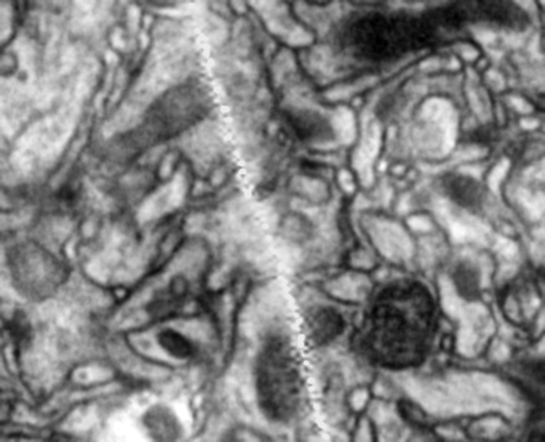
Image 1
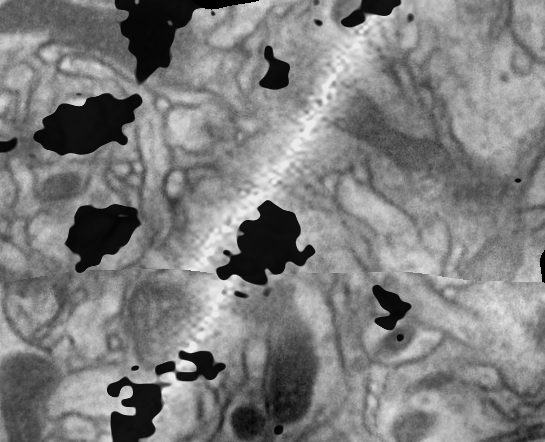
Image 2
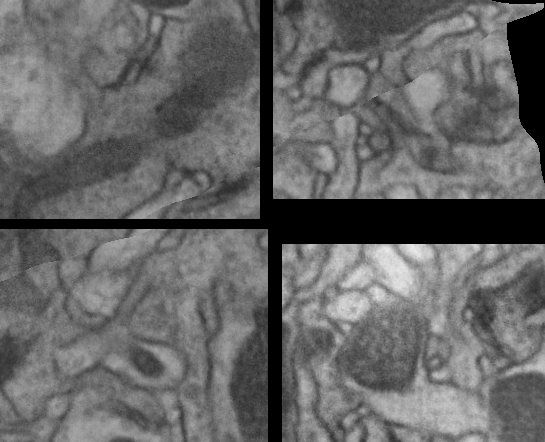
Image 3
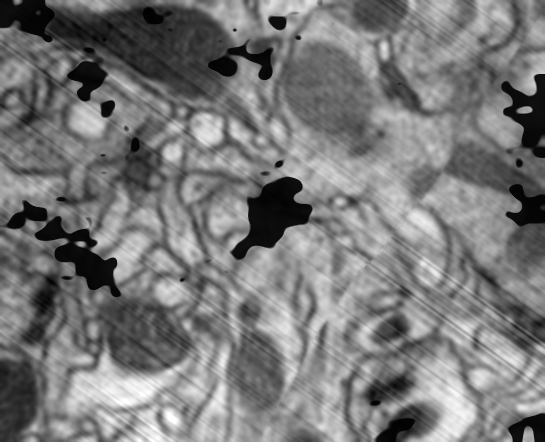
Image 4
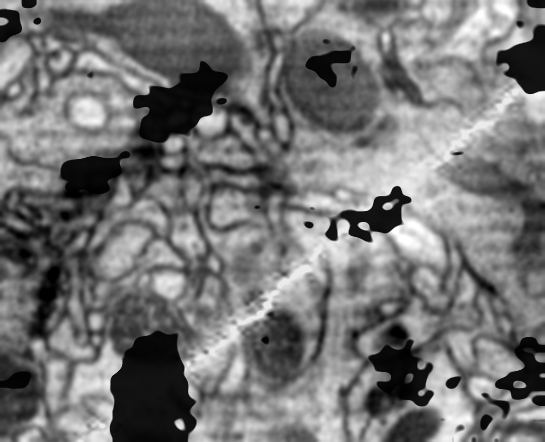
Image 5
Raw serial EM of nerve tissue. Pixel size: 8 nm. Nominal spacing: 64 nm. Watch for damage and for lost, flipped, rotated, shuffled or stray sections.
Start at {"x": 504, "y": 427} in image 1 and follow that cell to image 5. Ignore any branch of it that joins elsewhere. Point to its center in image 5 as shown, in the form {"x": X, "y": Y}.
{"x": 74, "y": 420}

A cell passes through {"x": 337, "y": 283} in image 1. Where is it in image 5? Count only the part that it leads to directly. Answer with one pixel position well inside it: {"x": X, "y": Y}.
{"x": 167, "y": 285}

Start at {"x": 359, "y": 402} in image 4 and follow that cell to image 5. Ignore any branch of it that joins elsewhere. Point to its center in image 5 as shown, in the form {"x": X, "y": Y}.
{"x": 355, "y": 425}

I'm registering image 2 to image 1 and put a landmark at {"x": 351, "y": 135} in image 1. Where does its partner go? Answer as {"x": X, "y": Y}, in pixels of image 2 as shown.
{"x": 169, "y": 135}

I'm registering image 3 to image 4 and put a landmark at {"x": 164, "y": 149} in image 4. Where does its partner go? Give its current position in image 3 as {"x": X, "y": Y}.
{"x": 352, "y": 119}

